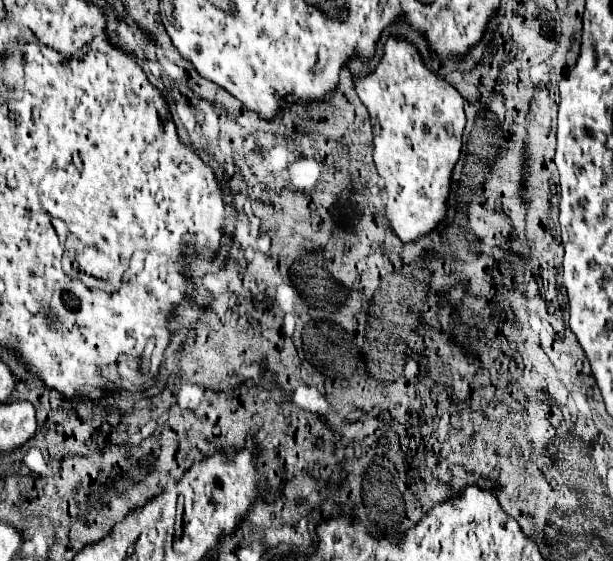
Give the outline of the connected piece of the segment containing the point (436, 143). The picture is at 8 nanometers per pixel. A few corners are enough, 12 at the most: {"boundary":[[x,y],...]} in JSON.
{"boundary":[[387,37],[353,87],[371,115],[385,217],[433,231],[465,127],[463,97]]}

